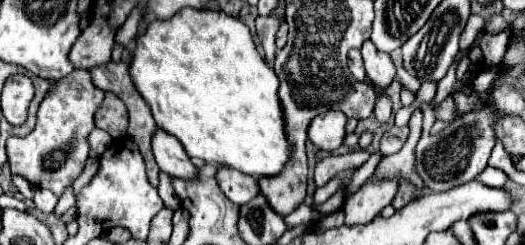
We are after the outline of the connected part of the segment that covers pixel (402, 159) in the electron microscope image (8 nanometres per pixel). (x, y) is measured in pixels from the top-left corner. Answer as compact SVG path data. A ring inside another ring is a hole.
M417 108L409 120L409 138L407 138L405 146L397 154L385 156L379 162L377 172L381 176L387 176L387 178L395 176L395 174L401 174L403 178L409 176L409 182L413 182L417 188L423 188L423 180L415 174L415 146L419 142L419 124L421 122L423 122L423 112Z

